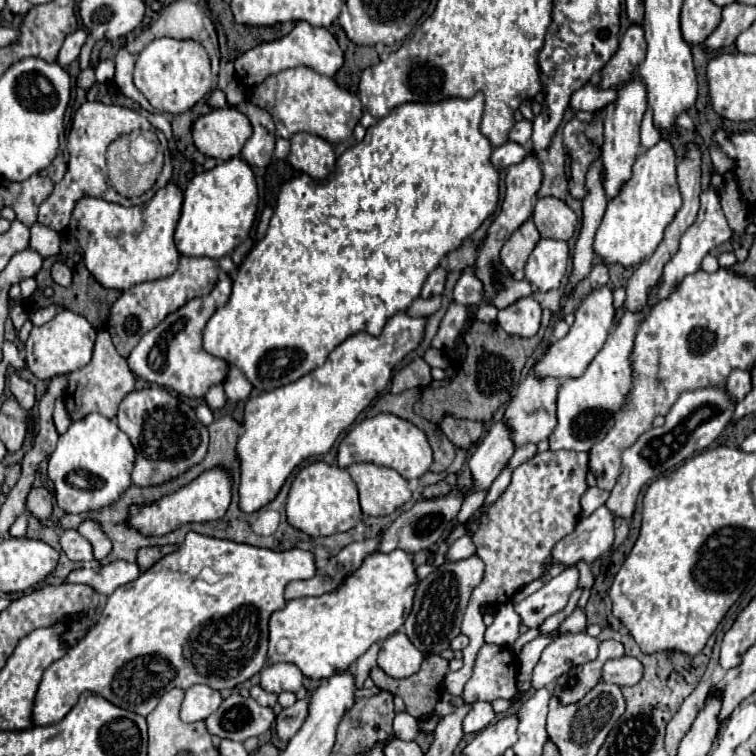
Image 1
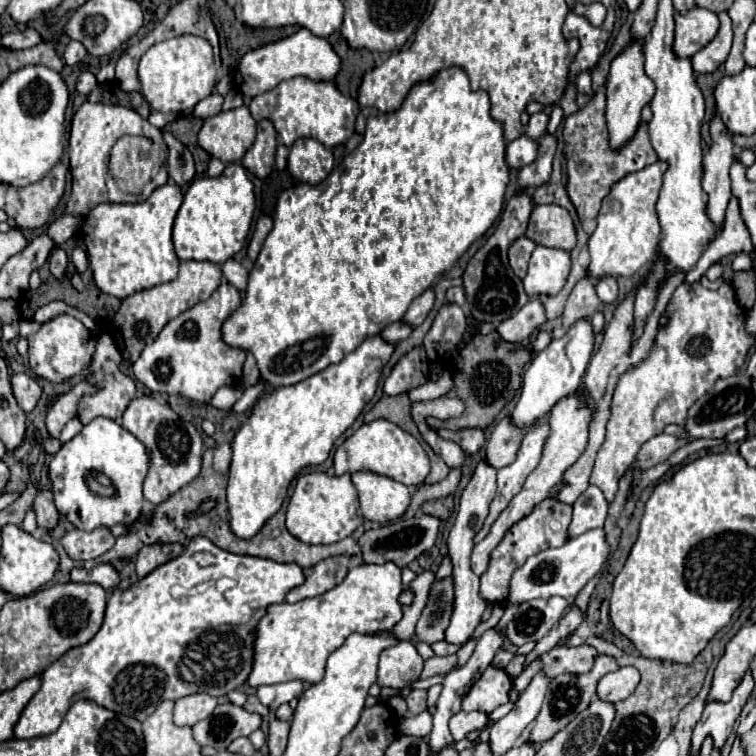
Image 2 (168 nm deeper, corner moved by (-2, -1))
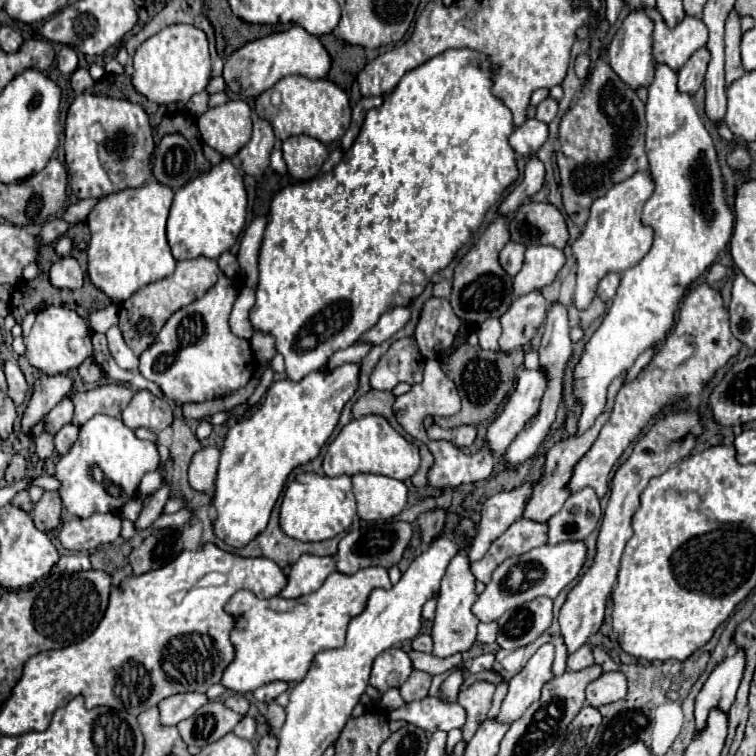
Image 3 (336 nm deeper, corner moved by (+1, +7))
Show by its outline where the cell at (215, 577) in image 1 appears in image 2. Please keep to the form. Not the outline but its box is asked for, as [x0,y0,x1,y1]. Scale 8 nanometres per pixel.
[15,536,303,740]

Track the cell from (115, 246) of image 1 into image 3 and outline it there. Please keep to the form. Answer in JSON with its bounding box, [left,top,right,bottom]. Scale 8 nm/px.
[87,180,176,304]

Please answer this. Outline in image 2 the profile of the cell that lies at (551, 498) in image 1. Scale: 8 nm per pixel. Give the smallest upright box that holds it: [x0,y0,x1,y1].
[479,482,573,604]

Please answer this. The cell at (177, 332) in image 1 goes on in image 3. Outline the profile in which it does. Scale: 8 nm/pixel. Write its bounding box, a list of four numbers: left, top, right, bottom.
[140,276,254,404]

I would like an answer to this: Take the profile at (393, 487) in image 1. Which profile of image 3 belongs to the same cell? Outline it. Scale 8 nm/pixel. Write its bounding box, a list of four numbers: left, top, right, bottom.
[352,474,408,522]

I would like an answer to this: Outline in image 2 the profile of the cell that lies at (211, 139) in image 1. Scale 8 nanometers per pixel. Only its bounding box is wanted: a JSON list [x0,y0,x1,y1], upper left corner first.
[199,106,255,164]

